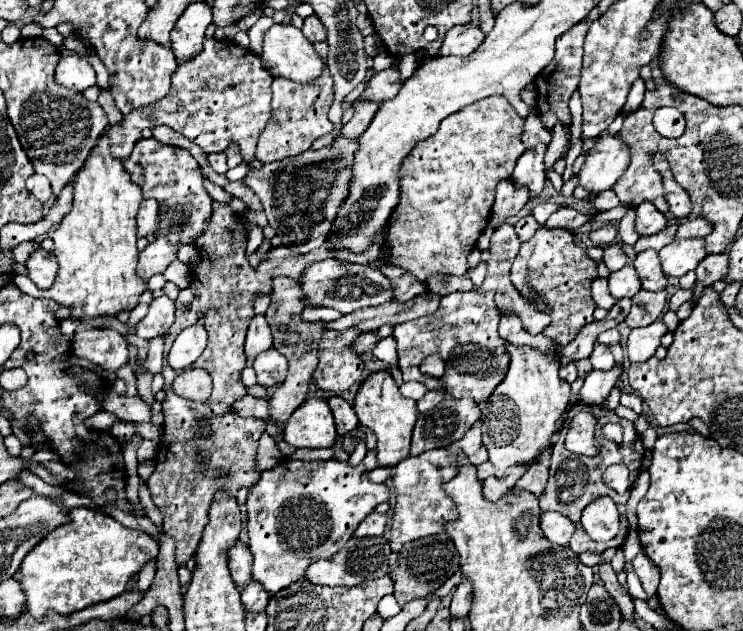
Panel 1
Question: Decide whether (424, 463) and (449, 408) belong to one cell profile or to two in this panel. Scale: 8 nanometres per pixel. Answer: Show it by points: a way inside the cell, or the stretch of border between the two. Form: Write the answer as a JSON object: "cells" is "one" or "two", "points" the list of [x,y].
{"cells":"two","points":[[409,456],[420,455],[420,453],[432,449],[448,448],[456,441],[463,439],[464,435],[473,427],[473,424],[476,424],[481,419]]}

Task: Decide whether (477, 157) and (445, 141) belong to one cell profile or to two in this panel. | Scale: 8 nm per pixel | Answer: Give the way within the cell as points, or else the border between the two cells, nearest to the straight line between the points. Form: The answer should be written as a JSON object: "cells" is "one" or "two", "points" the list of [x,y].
{"cells":"one","points":[[462,145]]}

